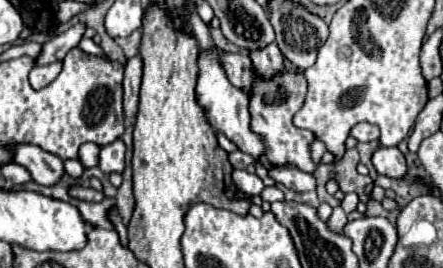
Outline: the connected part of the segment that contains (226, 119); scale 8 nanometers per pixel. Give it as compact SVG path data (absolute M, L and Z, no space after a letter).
M202 51L200 59L198 59L198 67L200 67L200 79L196 85L198 101L206 109L206 117L214 125L214 129L218 133L224 133L240 151L252 155L254 159L264 155L266 153L264 139L250 129L250 113L248 113L248 105L246 105L246 95L242 89L236 89L234 85L230 85L230 81L226 79L226 73L222 71L222 67L216 59L216 51L212 51L212 53Z

